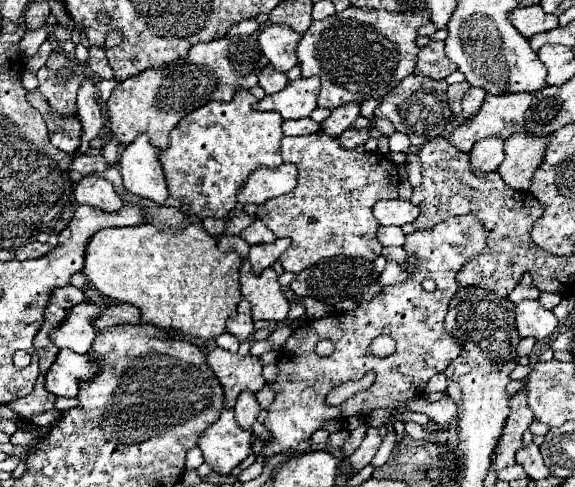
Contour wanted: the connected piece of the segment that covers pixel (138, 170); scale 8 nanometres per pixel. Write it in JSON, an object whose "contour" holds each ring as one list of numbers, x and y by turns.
{"contour":[[141,134,123,148,119,164,123,184,131,194,163,204,167,198,167,184,157,154,159,150,149,144,149,136]]}

